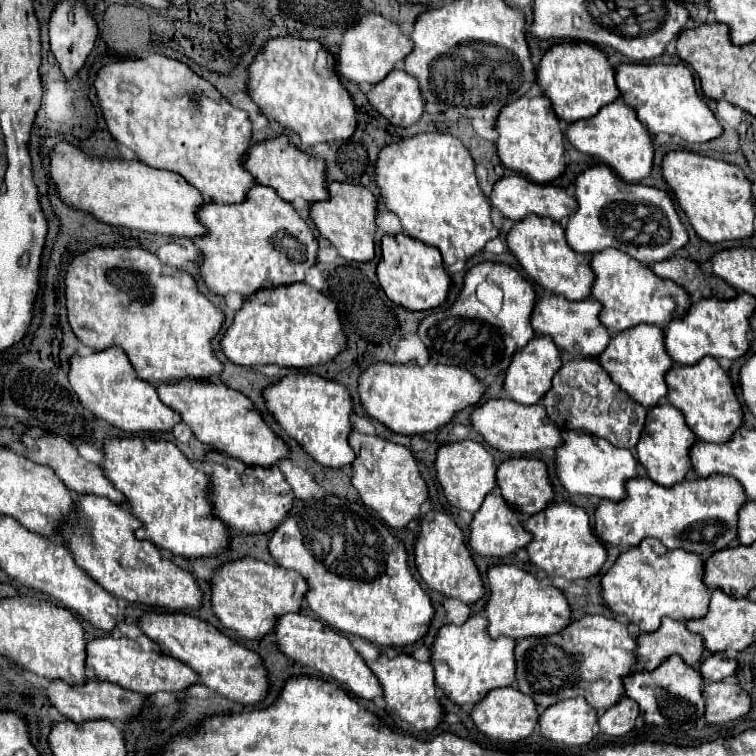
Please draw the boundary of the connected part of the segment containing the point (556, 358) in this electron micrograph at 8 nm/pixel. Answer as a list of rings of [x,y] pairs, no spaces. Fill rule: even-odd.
[[[537,336],[513,356],[513,362],[505,376],[505,394],[519,404],[537,404],[551,388],[551,380],[561,366],[563,356],[561,350],[555,346],[555,342],[549,336]]]

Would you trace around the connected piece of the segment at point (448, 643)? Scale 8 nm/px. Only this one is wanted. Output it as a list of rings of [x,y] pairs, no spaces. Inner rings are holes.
[[[483,614],[471,616],[465,624],[447,624],[439,630],[439,638],[433,644],[433,668],[435,682],[455,704],[477,704],[483,696],[495,688],[511,686],[515,682],[515,640],[503,636],[493,640],[487,636],[487,618]]]

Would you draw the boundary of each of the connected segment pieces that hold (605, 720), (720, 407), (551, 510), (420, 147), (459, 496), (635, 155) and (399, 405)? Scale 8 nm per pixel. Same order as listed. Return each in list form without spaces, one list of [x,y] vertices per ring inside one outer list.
[[[623,696],[619,704],[611,706],[599,716],[599,728],[607,736],[623,736],[633,730],[637,716],[639,716],[639,706],[635,704],[635,700]]]
[[[705,356],[695,366],[673,366],[667,372],[665,382],[669,388],[667,400],[683,412],[687,426],[697,434],[699,440],[725,444],[743,424],[743,410],[735,396],[733,382],[715,358]]]
[[[563,502],[563,504],[549,504],[547,510],[531,516],[523,522],[523,528],[533,534],[533,540],[527,546],[531,562],[545,570],[549,578],[565,578],[565,580],[579,580],[597,576],[607,560],[607,548],[593,530],[589,528],[589,516],[583,508]]]
[[[425,132],[413,138],[405,138],[401,142],[389,144],[379,152],[377,160],[377,186],[381,198],[385,200],[387,210],[395,212],[411,236],[425,244],[433,244],[441,250],[445,266],[455,264],[457,260],[469,260],[475,252],[483,250],[485,244],[499,236],[499,230],[493,228],[491,220],[491,204],[489,198],[481,192],[475,176],[475,162],[469,150],[451,134]]]
[[[463,440],[463,442],[441,446],[437,452],[435,468],[437,468],[439,484],[443,486],[443,490],[447,494],[447,500],[461,510],[469,510],[471,514],[475,514],[479,510],[479,504],[483,504],[483,496],[487,496],[489,492],[493,492],[497,488],[495,460],[493,460],[491,452],[485,446],[481,446],[479,442]]]
[[[615,100],[599,110],[597,116],[579,120],[567,130],[569,142],[583,154],[595,156],[607,166],[611,166],[625,182],[639,182],[651,174],[653,168],[653,134],[639,122],[635,110],[629,108],[623,100]]]
[[[371,364],[359,378],[359,394],[367,414],[397,434],[425,434],[453,420],[457,412],[481,400],[487,386],[465,368],[445,364]]]

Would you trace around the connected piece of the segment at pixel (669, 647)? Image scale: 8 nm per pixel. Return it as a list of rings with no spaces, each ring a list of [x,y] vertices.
[[[663,618],[657,632],[641,634],[637,640],[637,662],[645,666],[645,670],[655,670],[673,654],[679,654],[689,666],[695,668],[703,660],[703,652],[703,638],[689,632],[685,622],[677,622],[673,618]]]

